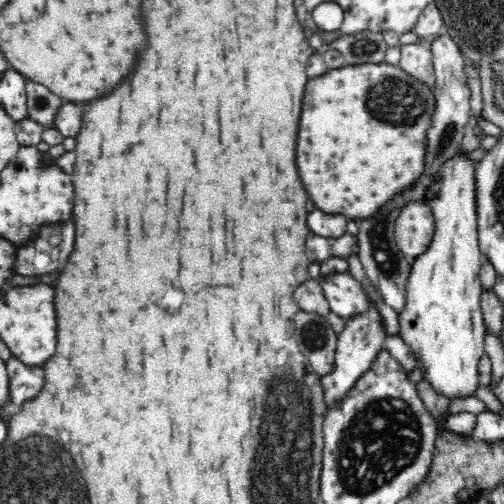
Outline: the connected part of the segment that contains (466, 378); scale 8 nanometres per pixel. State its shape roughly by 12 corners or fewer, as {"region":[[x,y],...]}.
{"region":[[474,162],[425,196],[435,233],[410,266],[398,336],[448,402],[485,355]]}

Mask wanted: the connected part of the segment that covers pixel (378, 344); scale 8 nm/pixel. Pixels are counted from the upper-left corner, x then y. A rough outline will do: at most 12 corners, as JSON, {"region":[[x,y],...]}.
{"region":[[376,301],[337,333],[334,370],[321,376],[336,406],[388,336]]}

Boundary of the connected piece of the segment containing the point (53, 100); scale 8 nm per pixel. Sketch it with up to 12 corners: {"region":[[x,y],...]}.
{"region":[[28,78],[28,116],[52,128],[64,100]]}

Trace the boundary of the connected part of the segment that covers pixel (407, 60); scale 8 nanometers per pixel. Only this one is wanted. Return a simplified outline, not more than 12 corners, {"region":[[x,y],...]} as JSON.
{"region":[[428,44],[401,48],[398,66],[435,89],[433,57]]}

